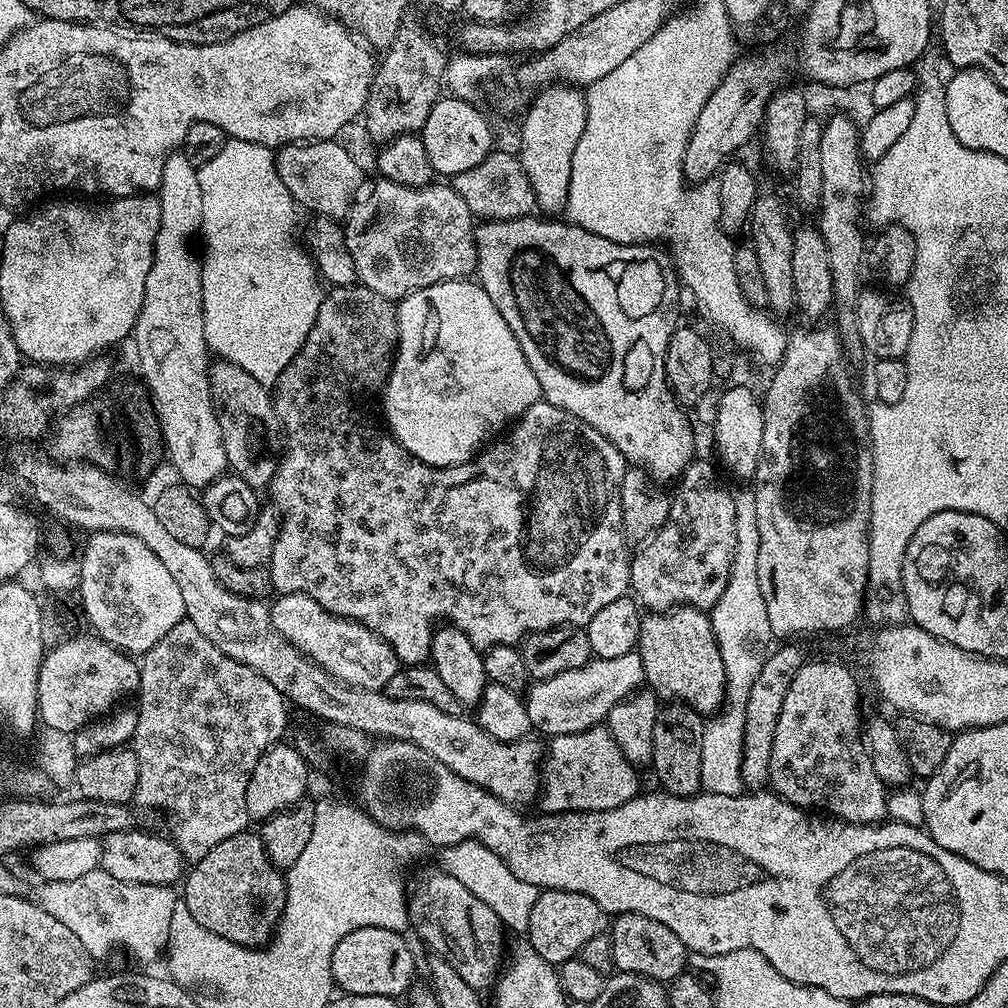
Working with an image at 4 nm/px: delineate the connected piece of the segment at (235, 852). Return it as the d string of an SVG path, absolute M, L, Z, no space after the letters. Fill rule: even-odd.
M252 830L226 838L226 842L218 842L206 858L191 865L183 881L182 903L188 907L192 917L206 926L206 930L231 944L267 945L282 916L282 876L269 867L270 861L262 854L261 844L259 835Z

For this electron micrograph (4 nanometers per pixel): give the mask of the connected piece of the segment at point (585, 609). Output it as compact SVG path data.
M336 286L331 291L329 296L327 293L321 299L320 309L303 346L296 351L296 357L285 366L274 382L272 407L276 410L277 420L282 422L282 451L278 456L276 472L267 486L267 491L272 492L271 503L280 514L280 533L266 565L272 588L280 594L306 594L327 612L343 616L346 620L358 621L376 636L381 636L394 650L397 661L404 666L422 664L429 659L432 633L441 622L462 630L472 645L481 650L493 648L495 644L516 646L530 632L558 628L561 624L587 626L590 618L594 618L602 606L610 606L610 602L625 596L630 588L630 551L624 538L620 505L620 487L626 471L624 455L607 438L598 434L598 430L541 398L534 406L530 406L530 410L523 412L507 434L477 451L465 464L435 468L414 458L414 454L407 452L383 427L375 428L362 413L352 409L356 404L356 396L363 392L379 393L388 383L388 374L392 370L400 339L397 305L382 294L374 294L374 290L363 286Z

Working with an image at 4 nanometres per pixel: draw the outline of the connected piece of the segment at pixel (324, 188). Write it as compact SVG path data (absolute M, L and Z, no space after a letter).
M335 139L313 140L299 144L285 144L275 153L278 178L282 178L282 186L290 190L293 200L301 209L309 208L312 214L320 218L328 218L332 213L332 195L343 184L356 184L360 180L360 172L356 164L344 153L344 148Z

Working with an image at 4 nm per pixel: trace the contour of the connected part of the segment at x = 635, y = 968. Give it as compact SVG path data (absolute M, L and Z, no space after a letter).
M621 912L613 920L616 921L613 924L611 921L610 935L614 965L619 971L648 976L651 980L661 982L671 982L685 971L690 953L678 938L678 934L670 930L670 926L664 926L662 922L654 922L654 918L646 918L633 912Z

